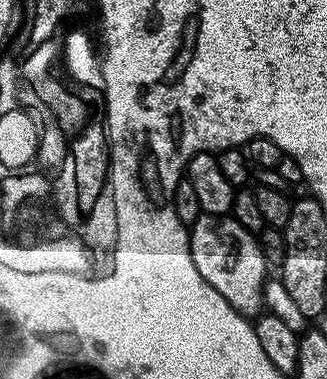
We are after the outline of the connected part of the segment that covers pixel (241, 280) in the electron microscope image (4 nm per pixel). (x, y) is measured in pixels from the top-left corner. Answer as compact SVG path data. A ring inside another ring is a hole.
M201 215L190 226L188 246L198 267L198 275L234 307L242 316L255 319L264 309L264 282L269 280L270 266L260 250L259 240L247 233L237 221L224 217Z

